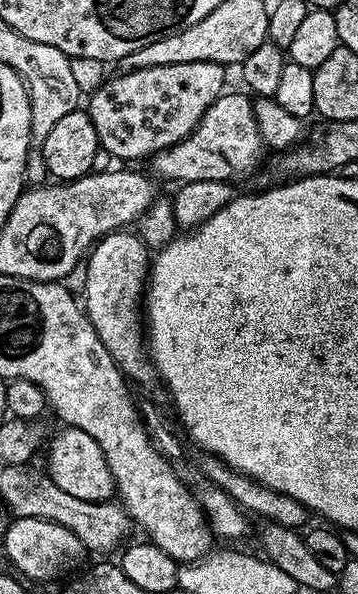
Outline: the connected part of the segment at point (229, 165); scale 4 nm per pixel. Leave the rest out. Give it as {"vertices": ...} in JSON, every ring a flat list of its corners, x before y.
{"vertices":[[220,95,180,143,172,143,150,156,150,174,172,179,173,184,180,185,197,181,228,182,257,170,263,159,265,144,257,127,252,100,243,95]]}

